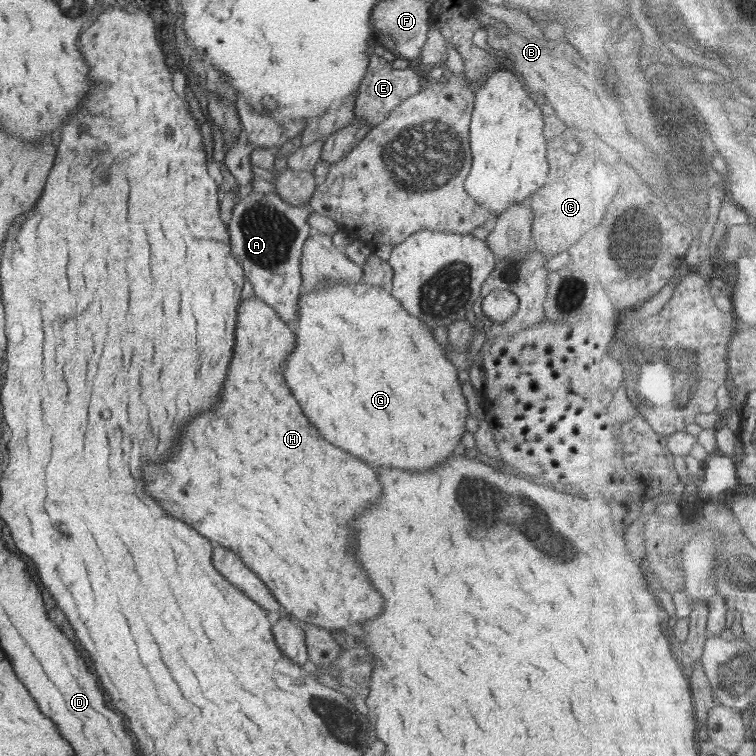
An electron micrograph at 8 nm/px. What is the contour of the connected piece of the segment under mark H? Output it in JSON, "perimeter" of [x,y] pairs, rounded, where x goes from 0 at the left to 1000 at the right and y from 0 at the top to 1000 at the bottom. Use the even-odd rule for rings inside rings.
{"perimeter":[[[336,393],[331,397],[319,397],[313,410],[313,429],[311,437],[311,454],[308,458],[307,479],[302,484],[302,495],[299,495],[299,505],[294,513],[294,526],[288,529],[288,534],[270,545],[262,548],[257,556],[251,556],[243,563],[243,571],[235,582],[235,590],[230,595],[230,601],[225,603],[222,611],[214,614],[196,614],[190,619],[190,635],[193,635],[193,651],[206,659],[206,664],[212,664],[212,669],[228,680],[230,685],[241,688],[241,690],[254,690],[254,698],[259,698],[265,706],[270,706],[275,714],[288,717],[299,725],[307,725],[312,733],[321,741],[321,745],[339,758],[349,772],[358,780],[361,790],[376,802],[378,810],[399,824],[422,828],[426,832],[439,831],[434,833],[455,833],[455,831],[466,831],[474,828],[476,820],[481,817],[495,817],[500,815],[505,807],[508,794],[503,791],[503,786],[492,778],[492,772],[487,770],[484,759],[479,757],[479,751],[468,743],[466,735],[466,717],[460,712],[460,693],[463,688],[468,688],[484,669],[489,669],[505,651],[503,651],[503,638],[497,635],[495,622],[481,614],[476,606],[434,587],[423,571],[418,569],[418,563],[413,563],[405,550],[397,542],[397,534],[392,532],[392,526],[386,524],[386,519],[381,516],[376,497],[373,497],[373,484],[378,479],[380,471],[390,459],[392,443],[388,434],[382,433],[376,425],[370,423],[365,414],[354,402]],[[437,765],[481,765],[481,767],[437,767]]]}

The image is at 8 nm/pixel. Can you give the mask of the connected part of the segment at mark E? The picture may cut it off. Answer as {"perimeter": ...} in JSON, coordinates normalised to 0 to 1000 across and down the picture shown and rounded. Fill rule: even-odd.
{"perimeter":[[[497,70],[488,73],[488,77],[488,89],[485,90],[483,102],[474,116],[467,148],[470,149],[470,153],[475,156],[478,163],[484,163],[492,169],[493,167],[503,164],[534,131],[553,124],[557,120],[558,110],[556,108],[549,91],[545,89],[538,91],[520,90],[519,82],[511,81],[511,78],[503,75]]]}

